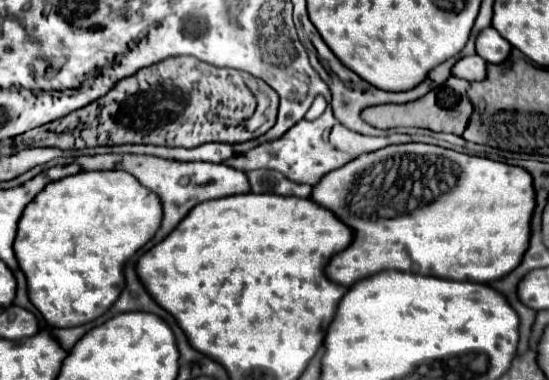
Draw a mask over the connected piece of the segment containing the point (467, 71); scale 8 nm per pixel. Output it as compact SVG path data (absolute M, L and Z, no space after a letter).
M478 54L460 58L460 60L454 64L452 74L458 76L458 78L464 78L464 80L468 80L468 82L484 80L484 78L486 78L486 62L484 62Z

